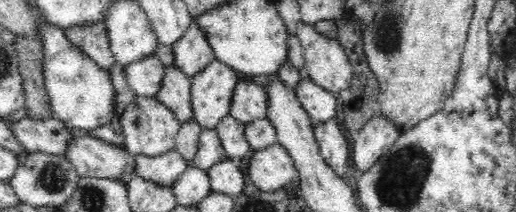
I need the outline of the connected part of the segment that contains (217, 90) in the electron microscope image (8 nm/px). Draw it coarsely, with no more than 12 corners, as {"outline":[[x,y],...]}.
{"outline":[[214,60],[191,78],[193,120],[215,128],[229,114],[236,73]]}

